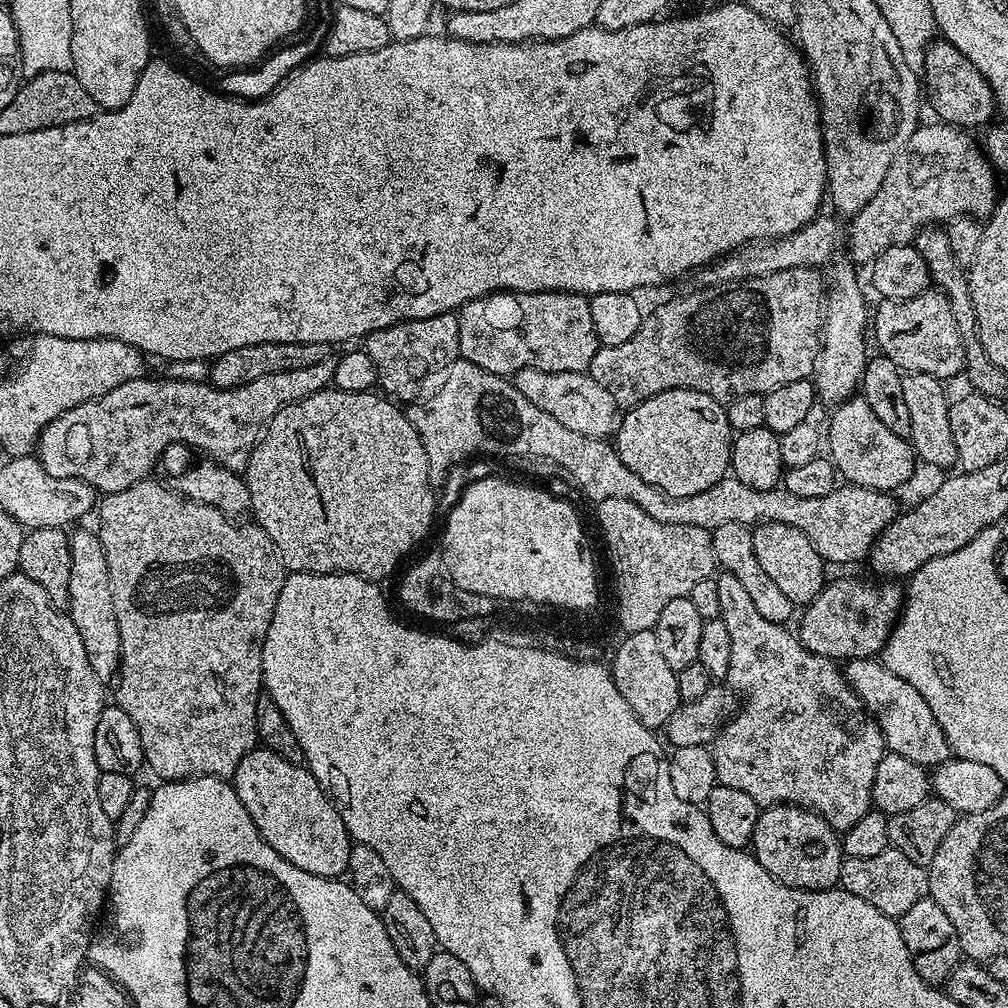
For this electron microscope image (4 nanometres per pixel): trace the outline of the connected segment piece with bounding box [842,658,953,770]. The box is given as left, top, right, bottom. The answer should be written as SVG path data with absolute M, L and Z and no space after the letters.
M876 658L849 660L843 665L842 671L857 698L876 719L887 751L902 754L902 758L910 758L910 762L918 762L929 770L953 759L952 747L942 726L938 726L938 718L934 718L934 710L926 706L926 698L922 698L922 694L918 694L918 690L914 690L906 678L898 678L894 670Z

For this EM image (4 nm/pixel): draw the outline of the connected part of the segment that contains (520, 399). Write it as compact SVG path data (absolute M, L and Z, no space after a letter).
M463 358L453 362L452 367L448 369L448 377L431 398L407 405L406 411L414 430L418 430L418 438L422 438L428 463L428 480L436 490L440 490L440 487L447 482L448 471L451 470L452 464L462 463L467 456L499 458L504 452L540 452L540 456L552 456L552 460L568 464L568 468L572 468L568 480L572 484L576 483L592 502L606 498L626 498L626 502L634 502L634 506L646 510L650 518L674 526L702 526L709 530L726 522L738 522L749 526L758 524L794 526L794 530L802 530L802 534L810 538L810 546L814 546L814 550L818 550L818 554L829 565L863 561L872 551L872 544L882 534L882 530L886 530L886 526L890 526L898 515L898 500L895 495L849 483L837 486L830 494L822 494L822 498L798 498L798 494L790 494L790 490L782 486L770 490L754 490L735 478L721 478L698 494L667 496L662 490L650 486L650 482L642 482L642 478L638 478L638 474L634 474L634 470L630 470L630 466L622 462L615 447L607 439L595 440L589 436L574 434L574 430L569 430L568 427L562 426L562 422L550 418L546 410L538 410L534 402L529 402L513 386L511 379L497 376Z

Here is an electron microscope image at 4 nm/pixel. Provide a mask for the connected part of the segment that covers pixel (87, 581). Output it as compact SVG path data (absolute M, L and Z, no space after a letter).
M77 527L71 533L70 546L70 582L68 583L67 613L82 634L82 646L86 646L86 658L90 662L90 670L94 670L101 682L115 681L120 670L120 635L118 634L118 618L114 618L114 594L110 594L110 570L106 566L106 550L102 546L99 535L88 528Z

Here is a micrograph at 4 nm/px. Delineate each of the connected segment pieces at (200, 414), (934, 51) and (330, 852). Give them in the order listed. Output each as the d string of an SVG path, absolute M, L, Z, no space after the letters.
M324 354L310 366L262 374L262 378L254 378L236 388L213 388L208 382L171 378L163 378L164 380L141 378L122 382L114 386L114 390L110 390L105 396L82 402L66 410L66 414L54 418L54 422L50 422L42 430L34 452L46 474L51 474L54 478L81 480L100 494L126 490L139 480L149 479L153 475L152 467L159 462L160 455L171 444L189 444L190 447L204 452L200 454L207 459L215 460L232 472L243 473L250 462L250 454L255 450L256 443L263 436L274 414L278 414L278 410L302 398L310 398L310 394L329 387L334 378L336 362L335 355Z
M933 39L926 50L926 60L922 73L922 92L926 97L926 104L932 107L937 121L951 124L961 130L983 129L989 123L988 119L997 115L996 96L992 88L978 74L978 66L966 58L949 40Z
M257 746L246 754L246 758L242 758L242 762L238 762L238 770L230 778L230 783L242 806L246 806L246 814L250 814L254 826L258 826L264 841L278 850L278 854L282 854L286 862L298 866L298 870L306 870L319 876L340 878L347 873L354 841L348 835L346 826L324 787L304 764L286 762L286 758L278 758L278 754L274 754L269 748Z

